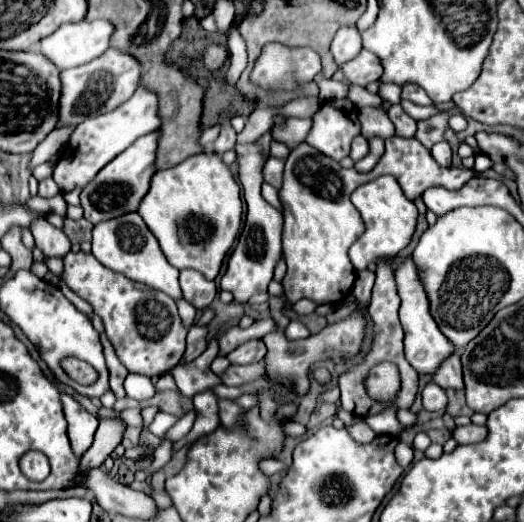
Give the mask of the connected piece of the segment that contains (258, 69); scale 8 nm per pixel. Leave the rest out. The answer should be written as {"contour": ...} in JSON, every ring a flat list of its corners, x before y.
{"contour":[[267,43,253,65,251,83,263,89,299,89,301,83,313,81,316,74,321,71,321,60,315,51,302,50,301,47,287,47,283,43]]}

